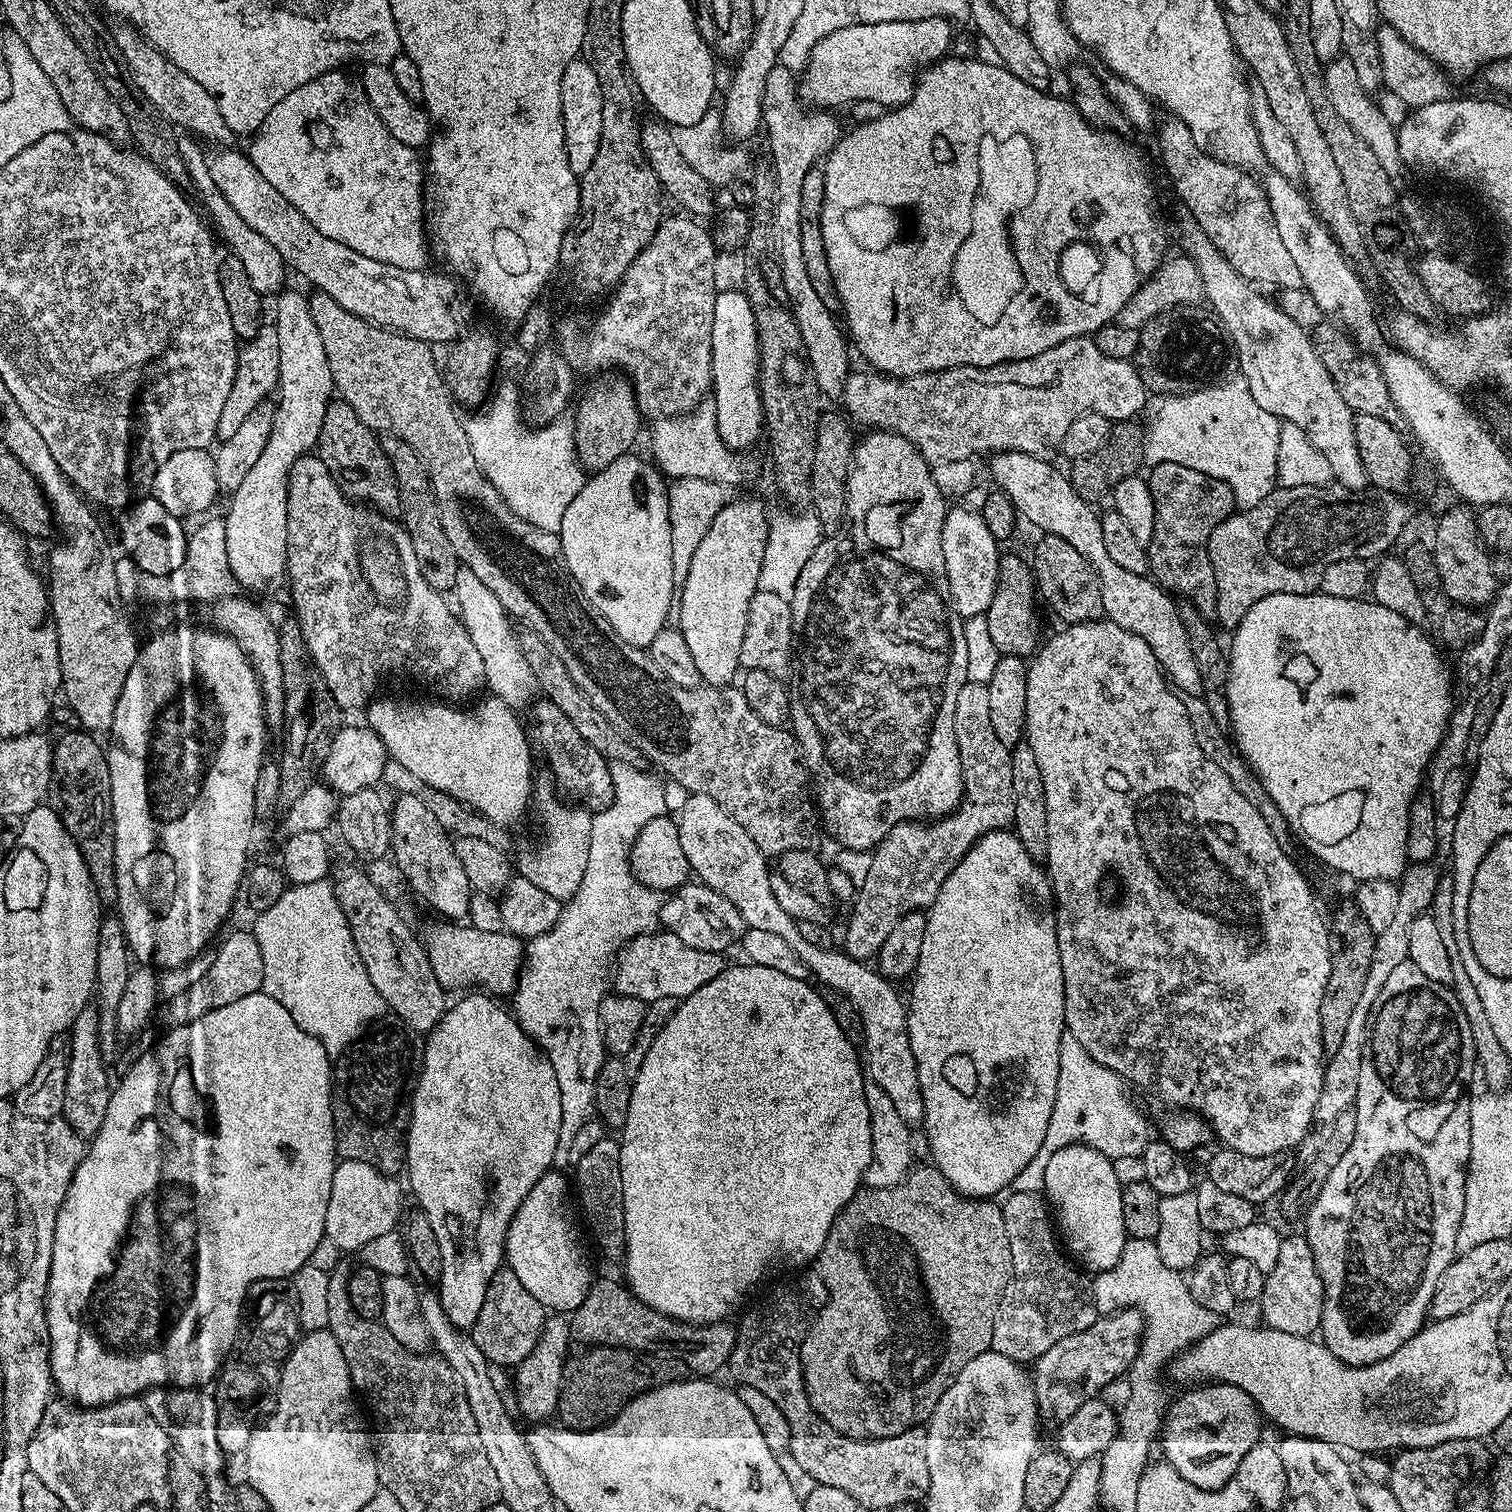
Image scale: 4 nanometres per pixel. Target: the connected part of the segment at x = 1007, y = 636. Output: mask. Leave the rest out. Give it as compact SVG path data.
M1001 555L996 589L990 598L990 606L983 614L990 642L994 642L1001 656L1028 658L1037 651L1041 636L1040 624L1036 621L1036 604L1038 593L1029 561L1025 557L1023 560L1020 556Z

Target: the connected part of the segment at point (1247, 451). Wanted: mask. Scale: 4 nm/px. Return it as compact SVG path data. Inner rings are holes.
M1235 378L1236 380L1228 380L1225 384L1221 382L1213 383L1211 386L1205 386L1197 390L1197 392L1187 392L1185 396L1170 395L1159 401L1160 409L1156 412L1156 417L1152 420L1152 425L1147 425L1146 439L1144 441L1144 464L1151 466L1154 464L1164 464L1166 462L1174 462L1182 466L1190 466L1194 470L1198 470L1207 476L1218 478L1222 482L1226 482L1230 486L1230 490L1234 494L1237 505L1241 509L1250 506L1258 506L1258 502L1262 502L1262 498L1266 498L1266 494L1270 494L1272 489L1277 487L1276 467L1278 466L1278 442L1281 421L1277 420L1274 414L1270 414L1266 410L1262 410L1262 406L1258 406L1258 402L1254 402L1254 398L1250 394L1250 386L1246 386L1243 378Z

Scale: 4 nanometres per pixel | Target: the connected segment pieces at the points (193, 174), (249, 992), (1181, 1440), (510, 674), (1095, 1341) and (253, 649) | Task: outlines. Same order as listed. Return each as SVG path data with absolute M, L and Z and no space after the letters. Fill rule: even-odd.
M188 138L186 142L183 141L180 144L180 157L188 171L191 187L196 187L196 192L200 195L201 202L204 203L203 211L205 213L208 211L212 215L211 223L214 225L215 235L219 239L221 236L228 243L227 251L236 256L238 262L242 262L242 270L246 270L246 278L250 278L250 286L254 286L254 290L258 290L260 297L275 297L285 287L286 265L282 254L278 254L278 250L274 250L274 246L270 246L270 242L266 242L266 238L262 238L262 234L250 230L250 226L246 226L246 222L242 222L242 218L238 218L234 206L230 206L230 202L226 202L226 198L222 198L222 194L214 186L214 178L210 178L206 154L195 143L197 144L197 141L192 138Z
M251 931L236 932L229 940L221 942L220 949L212 956L210 970L206 970L206 974L202 974L194 986L186 986L182 994L174 994L174 998L167 1000L159 1013L160 1020L168 1028L182 1028L184 1024L202 1018L202 1014L210 1014L222 1006L230 1006L230 1002L257 995L261 988L262 958L256 937Z
M1212 1382L1193 1388L1196 1388L1193 1392L1182 1393L1169 1406L1160 1440L1158 1436L1158 1448L1164 1451L1163 1459L1185 1484L1193 1484L1203 1493L1224 1490L1233 1481L1238 1462L1261 1439L1262 1416L1250 1394L1232 1384Z
M459 565L455 572L455 586L452 591L456 596L456 605L461 623L470 634L478 654L481 655L485 689L495 699L503 701L507 707L520 712L531 705L532 692L534 696L535 683L529 670L529 664L522 658L522 652L512 632L511 617L502 606L499 598L475 577L469 567Z
M1121 1310L1111 1314L1101 1315L1086 1330L1078 1334L1070 1334L1070 1338L1062 1338L1046 1350L1046 1354L1037 1356L1031 1365L1032 1376L1030 1374L1030 1387L1034 1397L1039 1415L1048 1420L1063 1422L1078 1406L1082 1406L1086 1401L1099 1397L1100 1391L1107 1386L1111 1380L1116 1380L1120 1375L1127 1373L1131 1369L1132 1363L1136 1360L1136 1355L1140 1349L1140 1338L1142 1335L1142 1321L1135 1311Z
M237 594L215 601L209 608L209 625L230 638L238 640L241 651L246 655L250 666L256 672L263 701L263 713L267 719L281 719L284 715L284 688L282 686L282 664L280 635L275 621L251 597Z

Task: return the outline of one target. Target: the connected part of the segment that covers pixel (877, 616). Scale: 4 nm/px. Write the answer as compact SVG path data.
M872 430L864 435L868 436L862 437L861 440L859 437L858 443L852 450L852 461L848 466L848 479L844 485L844 507L842 509L840 527L829 535L832 536L829 540L828 537L821 539L819 546L814 550L814 554L810 554L810 562L806 562L806 566L802 566L802 574L798 574L798 582L794 586L794 594L790 603L792 606L792 647L794 649L794 672L796 668L796 677L793 678L792 688L790 684L787 693L790 731L795 739L800 758L804 761L804 769L808 772L810 792L814 797L815 807L816 804L820 807L820 820L824 823L825 830L842 847L849 848L852 852L866 851L865 853L867 853L869 850L875 849L876 845L882 843L886 838L886 834L890 834L890 830L898 824L939 820L940 817L949 816L949 814L960 807L960 798L964 794L964 783L960 774L960 756L957 754L956 740L953 738L953 716L954 702L958 698L958 690L962 690L962 686L966 683L968 675L966 674L964 629L960 626L952 628L951 622L948 621L950 608L946 603L945 593L942 591L942 569L944 567L944 559L942 558L942 530L944 529L944 517L946 515L946 507L944 508L946 499L935 485L935 480L932 477L932 468L928 461L922 458L922 454L913 444L906 442L906 438L902 438L893 432L881 432L879 430Z

